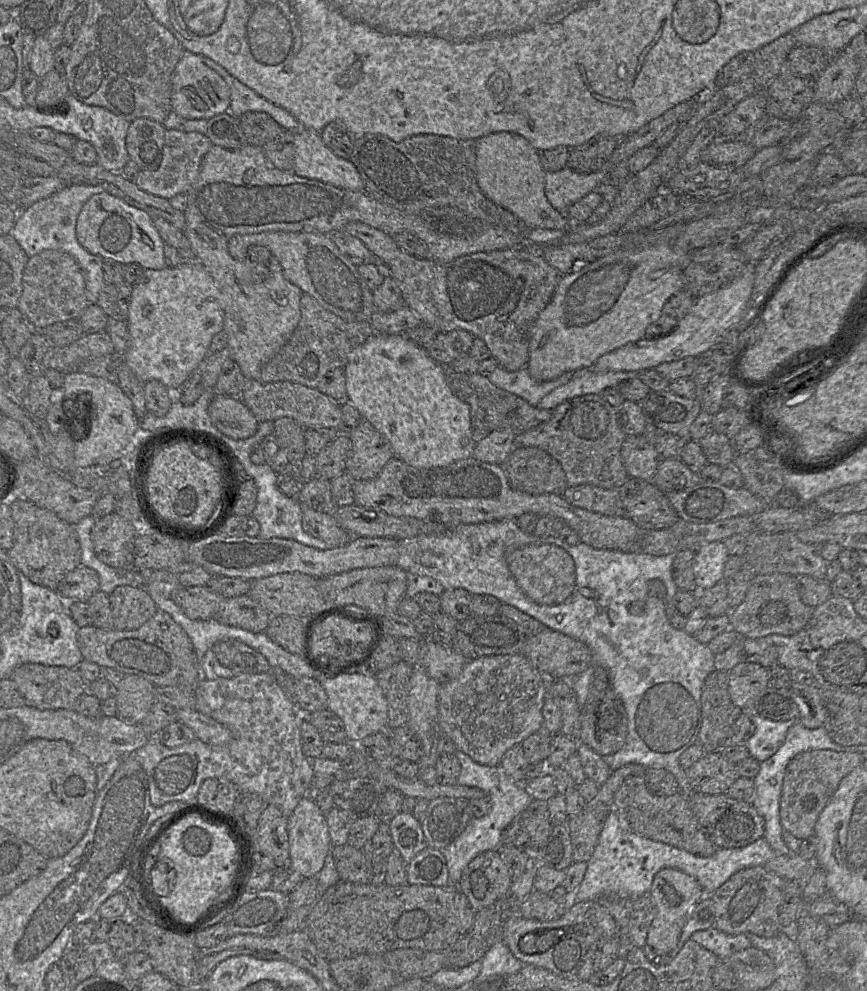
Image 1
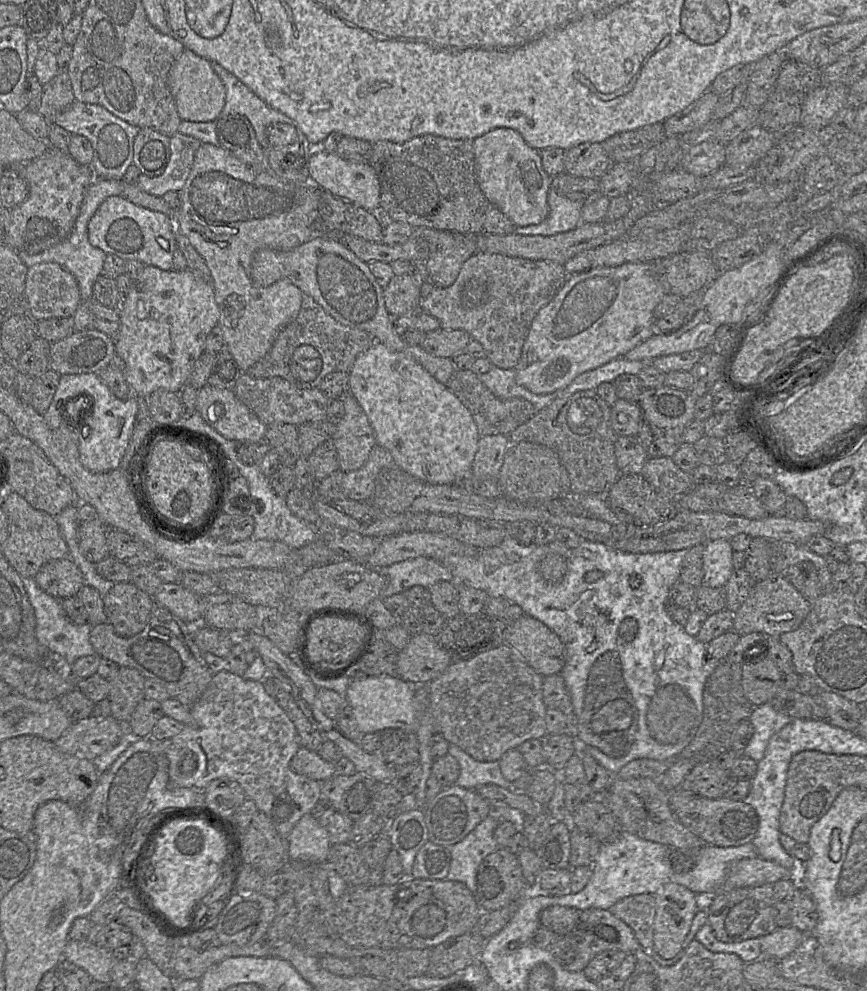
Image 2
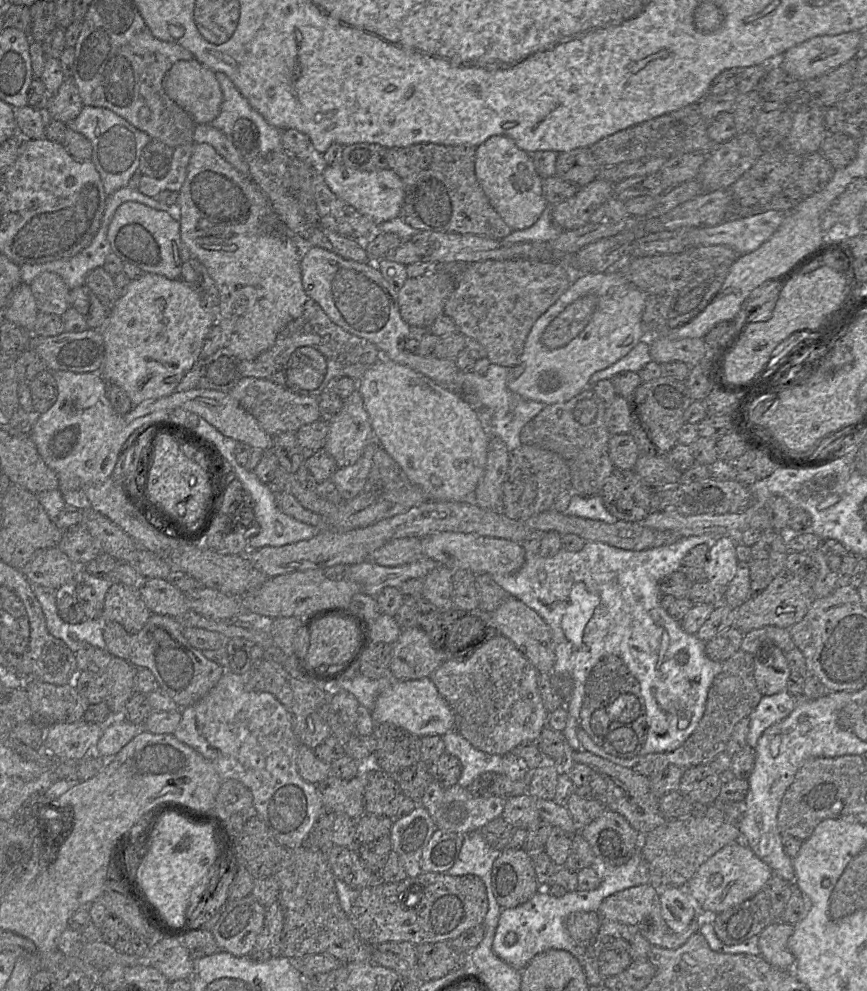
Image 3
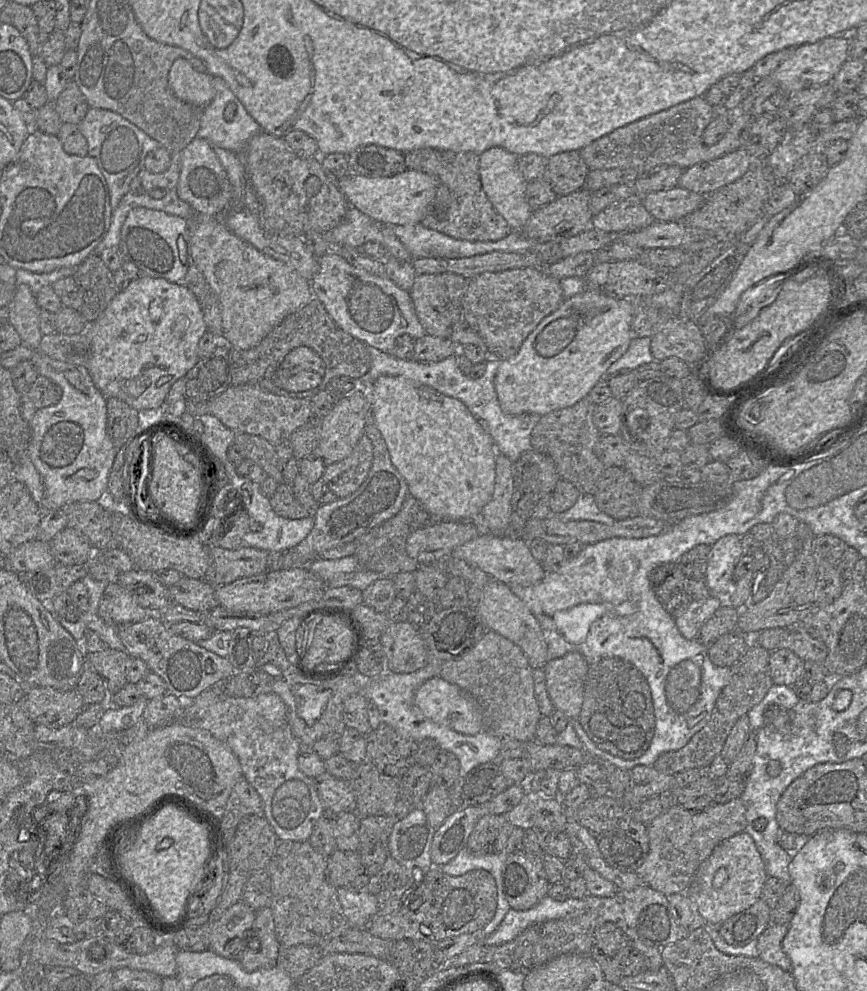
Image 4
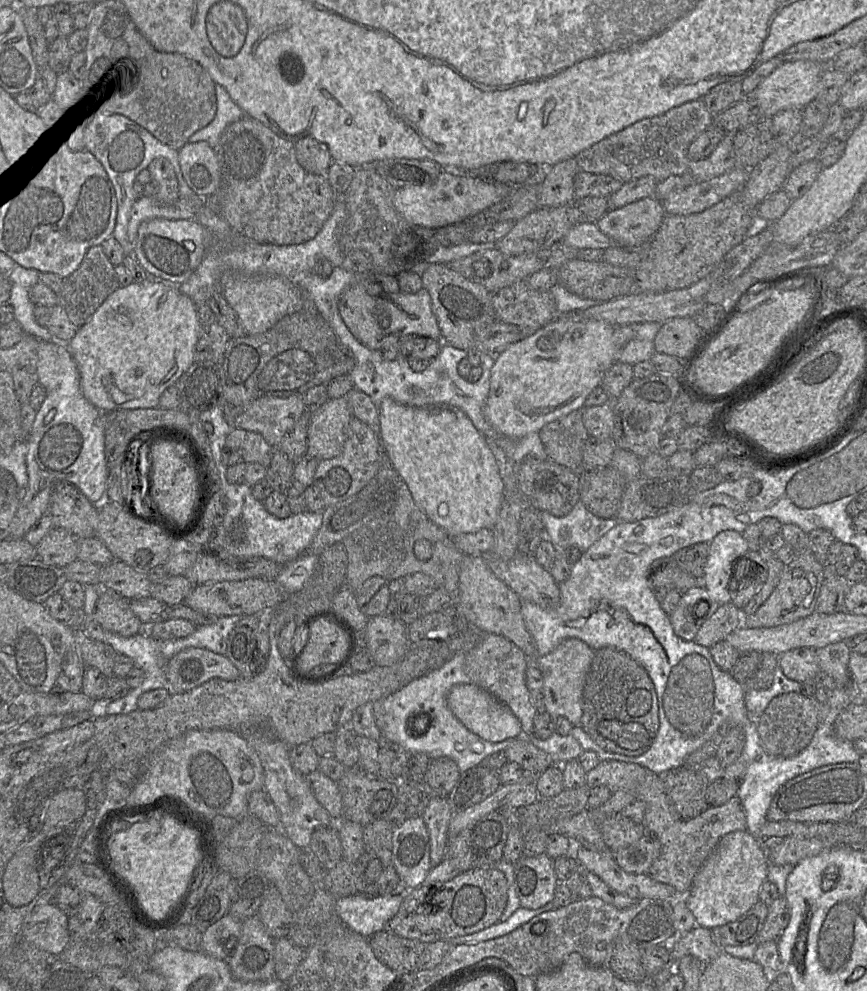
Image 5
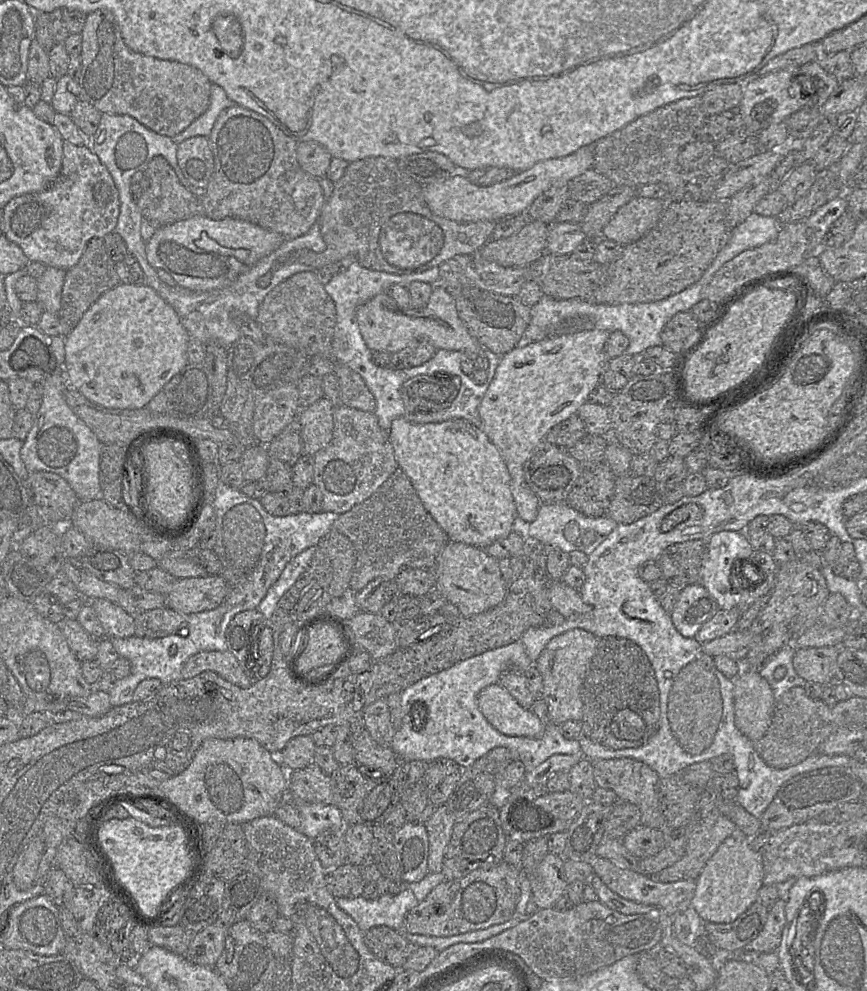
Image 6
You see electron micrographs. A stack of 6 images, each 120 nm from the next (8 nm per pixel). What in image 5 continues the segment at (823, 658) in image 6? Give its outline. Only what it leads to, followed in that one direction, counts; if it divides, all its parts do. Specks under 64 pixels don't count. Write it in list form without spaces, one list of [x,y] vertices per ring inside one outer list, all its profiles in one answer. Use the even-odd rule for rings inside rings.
[[[798,648],[776,656],[783,674],[798,683],[814,680],[820,672],[816,649]]]

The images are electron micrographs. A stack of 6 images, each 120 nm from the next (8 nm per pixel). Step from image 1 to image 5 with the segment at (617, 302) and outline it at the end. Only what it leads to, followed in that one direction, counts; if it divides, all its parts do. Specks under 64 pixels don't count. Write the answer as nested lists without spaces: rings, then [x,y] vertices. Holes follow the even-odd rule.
[[[556,317],[534,334],[510,345],[504,352],[495,356],[495,364],[491,370],[491,383],[488,398],[484,407],[484,415],[489,424],[502,436],[511,439],[520,439],[531,432],[539,432],[546,424],[568,415],[574,410],[582,410],[589,394],[598,386],[601,386],[606,372],[618,361],[618,348],[613,341],[616,326],[598,320],[584,320],[578,318]]]

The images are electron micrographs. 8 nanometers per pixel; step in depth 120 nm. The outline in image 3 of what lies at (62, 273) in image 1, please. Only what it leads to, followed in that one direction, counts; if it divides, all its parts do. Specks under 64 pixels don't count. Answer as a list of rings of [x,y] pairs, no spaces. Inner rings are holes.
[[[56,273],[40,274],[30,283],[30,288],[40,313],[61,316],[70,307],[70,289]]]

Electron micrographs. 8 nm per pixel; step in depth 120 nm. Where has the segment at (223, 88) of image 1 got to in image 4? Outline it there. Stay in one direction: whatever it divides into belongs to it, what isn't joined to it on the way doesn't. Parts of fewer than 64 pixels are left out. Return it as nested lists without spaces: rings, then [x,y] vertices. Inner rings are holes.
[[[183,58],[173,62],[168,74],[168,85],[177,98],[199,108],[208,106],[215,96],[213,76],[195,70]]]

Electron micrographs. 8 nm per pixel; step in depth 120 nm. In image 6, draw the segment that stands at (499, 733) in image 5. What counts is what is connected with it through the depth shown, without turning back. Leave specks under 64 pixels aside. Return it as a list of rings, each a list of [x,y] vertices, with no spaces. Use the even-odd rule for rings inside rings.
[[[499,683],[482,689],[477,700],[487,721],[502,734],[538,737],[546,728],[532,710],[523,708]]]

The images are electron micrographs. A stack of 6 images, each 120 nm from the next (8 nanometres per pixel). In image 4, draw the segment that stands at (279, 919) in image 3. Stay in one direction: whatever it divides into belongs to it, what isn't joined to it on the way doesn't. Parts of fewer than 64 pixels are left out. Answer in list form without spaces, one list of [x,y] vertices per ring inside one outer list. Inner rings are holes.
[[[264,907],[256,911],[256,917],[251,929],[251,934],[249,934],[245,940],[241,940],[236,943],[237,959],[232,960],[238,960],[246,971],[255,971],[261,968],[272,968],[278,965],[280,943],[276,936],[273,914],[270,907]]]

